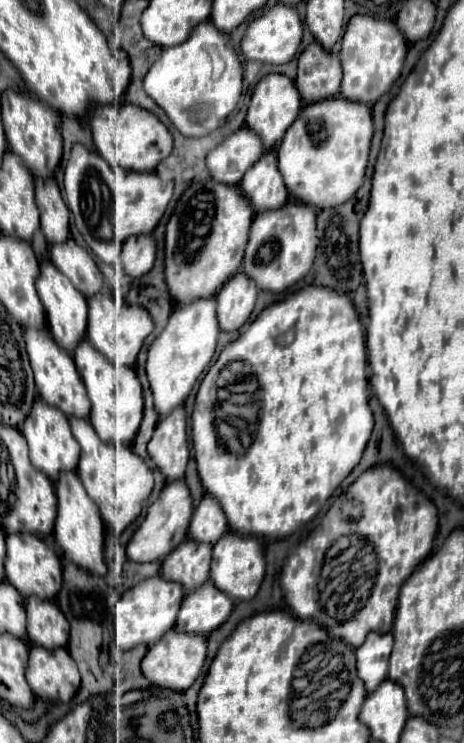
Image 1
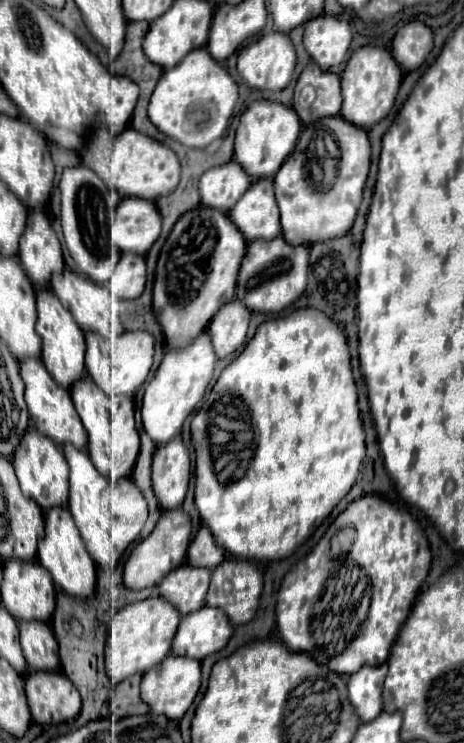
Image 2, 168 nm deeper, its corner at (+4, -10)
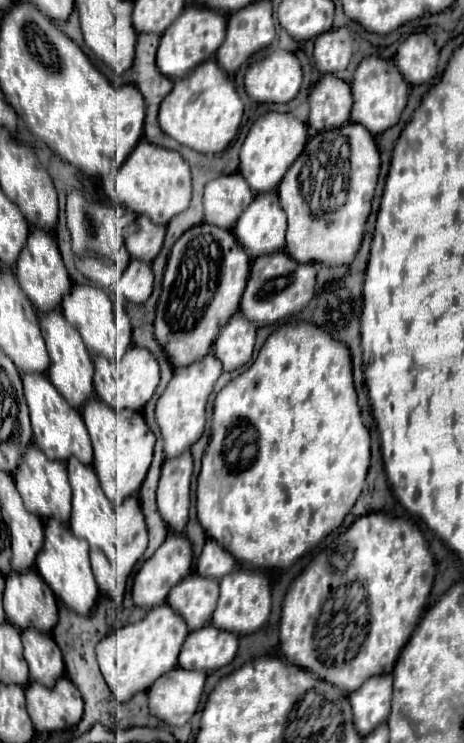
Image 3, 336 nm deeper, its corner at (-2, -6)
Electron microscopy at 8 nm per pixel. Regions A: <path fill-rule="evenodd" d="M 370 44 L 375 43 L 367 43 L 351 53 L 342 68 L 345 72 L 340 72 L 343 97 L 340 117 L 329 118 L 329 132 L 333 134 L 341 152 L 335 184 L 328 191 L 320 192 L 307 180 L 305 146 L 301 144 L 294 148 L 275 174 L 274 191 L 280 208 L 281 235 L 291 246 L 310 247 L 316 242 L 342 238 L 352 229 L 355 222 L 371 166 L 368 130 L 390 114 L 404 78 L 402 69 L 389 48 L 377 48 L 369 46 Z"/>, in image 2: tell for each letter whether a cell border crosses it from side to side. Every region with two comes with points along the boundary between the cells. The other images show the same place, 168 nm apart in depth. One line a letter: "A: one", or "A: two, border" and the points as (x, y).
A: two, border (340, 117), (362, 126), (367, 131)

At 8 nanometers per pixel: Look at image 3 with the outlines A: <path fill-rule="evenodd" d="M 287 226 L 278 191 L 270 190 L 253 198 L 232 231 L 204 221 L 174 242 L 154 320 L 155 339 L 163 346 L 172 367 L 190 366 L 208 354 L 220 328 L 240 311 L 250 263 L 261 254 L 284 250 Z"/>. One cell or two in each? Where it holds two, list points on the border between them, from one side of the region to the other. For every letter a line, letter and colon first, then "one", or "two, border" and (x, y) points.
A: two, border (232, 231), (236, 239), (244, 247), (251, 261)

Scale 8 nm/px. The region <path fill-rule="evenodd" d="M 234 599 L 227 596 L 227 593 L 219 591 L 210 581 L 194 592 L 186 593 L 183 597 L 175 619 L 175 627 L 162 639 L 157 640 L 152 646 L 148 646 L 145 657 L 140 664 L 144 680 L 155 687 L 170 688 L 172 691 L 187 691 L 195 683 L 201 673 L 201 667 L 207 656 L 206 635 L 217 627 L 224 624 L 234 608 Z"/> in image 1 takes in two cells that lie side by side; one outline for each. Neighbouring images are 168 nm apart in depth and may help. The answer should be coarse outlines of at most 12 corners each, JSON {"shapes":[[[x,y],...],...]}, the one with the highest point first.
{"shapes":[[[210,581],[183,597],[178,632],[209,635],[234,599]],[[171,629],[140,664],[155,687],[187,691],[207,656],[206,635]]]}

